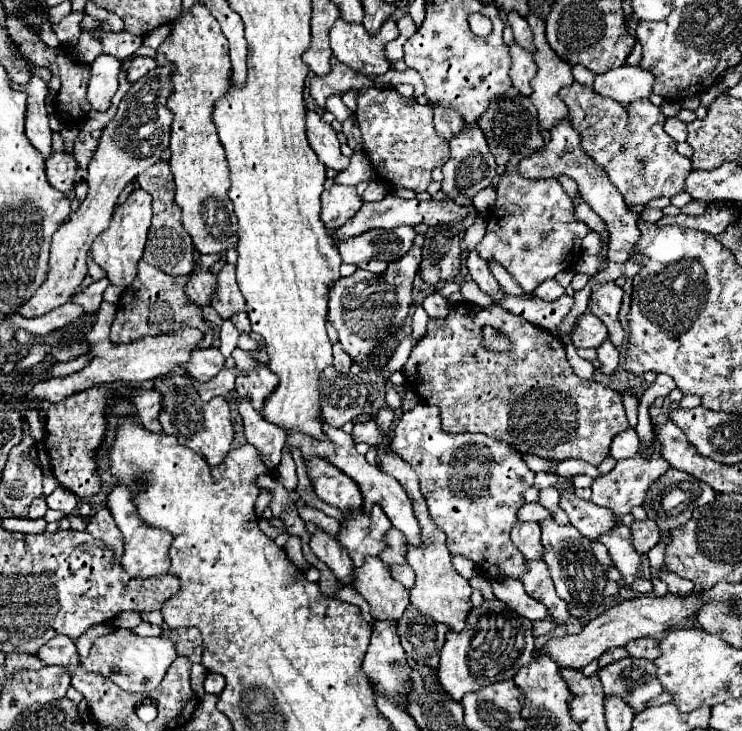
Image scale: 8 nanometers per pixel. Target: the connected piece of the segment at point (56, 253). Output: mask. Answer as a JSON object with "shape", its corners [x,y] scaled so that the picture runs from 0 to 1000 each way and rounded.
{"shape":[[[233,86],[209,89],[201,103],[195,103],[190,111],[179,114],[177,122],[168,127],[168,133],[160,141],[160,152],[155,163],[139,176],[139,185],[133,190],[133,201],[120,223],[120,264],[115,275],[106,280],[106,286],[93,294],[93,300],[74,316],[71,335],[69,335],[69,354],[66,354],[66,376],[55,395],[31,417],[23,423],[23,428],[34,434],[50,434],[58,431],[85,415],[93,412],[98,398],[109,390],[109,384],[117,376],[117,343],[125,332],[125,327],[142,316],[150,305],[150,294],[158,283],[158,269],[168,259],[174,248],[179,248],[187,237],[193,237],[198,228],[204,228],[217,207],[228,198],[230,185],[230,168],[233,155],[225,149],[225,135],[230,130],[230,105],[233,105]]]}

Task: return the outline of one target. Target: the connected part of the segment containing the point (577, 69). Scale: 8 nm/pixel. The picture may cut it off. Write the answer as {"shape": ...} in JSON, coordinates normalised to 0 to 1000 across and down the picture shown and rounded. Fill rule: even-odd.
{"shape":[[[772,89],[772,105],[775,105],[778,114],[796,119],[796,116],[799,116],[799,108],[802,108],[802,100],[794,97],[794,94],[786,92],[786,89]]]}

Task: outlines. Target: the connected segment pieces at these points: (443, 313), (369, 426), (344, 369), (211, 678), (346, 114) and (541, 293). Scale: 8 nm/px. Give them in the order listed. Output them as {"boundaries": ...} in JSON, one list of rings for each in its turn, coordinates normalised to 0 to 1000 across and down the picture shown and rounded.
{"boundaries":[[[[581,401],[581,404],[575,404],[575,406],[570,409],[567,417],[573,420],[575,431],[578,431],[578,434],[586,434],[586,436],[602,434],[602,428],[605,428],[605,412],[602,412],[600,406],[594,406],[592,401]]],[[[505,576],[481,579],[481,581],[476,584],[476,592],[473,592],[473,595],[476,595],[478,606],[489,603],[489,606],[495,606],[495,609],[511,609],[511,606],[516,603],[516,595],[513,595],[513,590],[511,590],[511,584],[508,584]]],[[[451,469],[449,472],[449,499],[451,499],[451,505],[460,508],[460,510],[470,510],[473,497],[476,497],[473,488],[462,480],[462,475],[457,469]]],[[[282,921],[276,929],[276,948],[290,948],[295,951],[303,943],[303,926],[292,921]]],[[[451,130],[441,135],[438,149],[441,149],[441,152],[446,152],[457,168],[462,168],[465,163],[470,163],[470,160],[476,157],[476,155],[473,155],[473,149],[460,138],[460,133],[451,133]]],[[[737,382],[737,384],[729,387],[729,390],[724,393],[724,398],[721,398],[721,404],[724,404],[726,409],[732,409],[732,412],[748,412],[748,409],[753,409],[759,401],[761,401],[761,395],[759,395],[748,382]]]]}

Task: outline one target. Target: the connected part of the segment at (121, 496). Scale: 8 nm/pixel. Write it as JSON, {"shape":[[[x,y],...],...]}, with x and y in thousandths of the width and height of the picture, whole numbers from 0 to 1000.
{"shape":[[[155,666],[147,680],[144,680],[144,691],[150,705],[155,707],[158,721],[163,724],[166,735],[168,735],[168,754],[163,762],[163,776],[177,787],[177,789],[209,789],[209,787],[222,787],[230,776],[230,765],[228,765],[228,746],[230,746],[230,729],[217,726],[217,724],[206,724],[198,715],[193,715],[185,707],[182,691],[177,688],[177,674],[171,666]]]}

